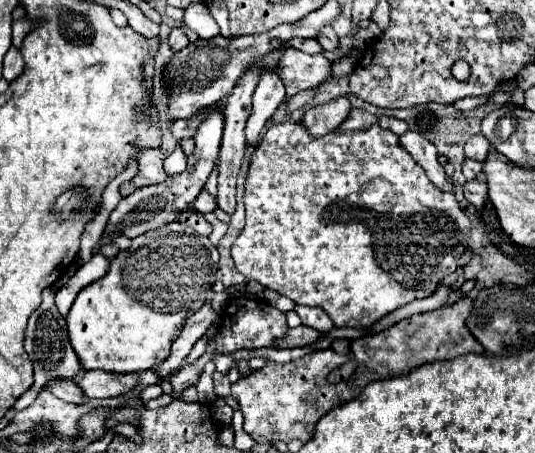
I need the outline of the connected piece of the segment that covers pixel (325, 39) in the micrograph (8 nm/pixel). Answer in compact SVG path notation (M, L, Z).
M326 25L318 35L316 35L316 41L322 45L322 49L326 51L334 51L338 47L338 37L332 29L332 25Z

